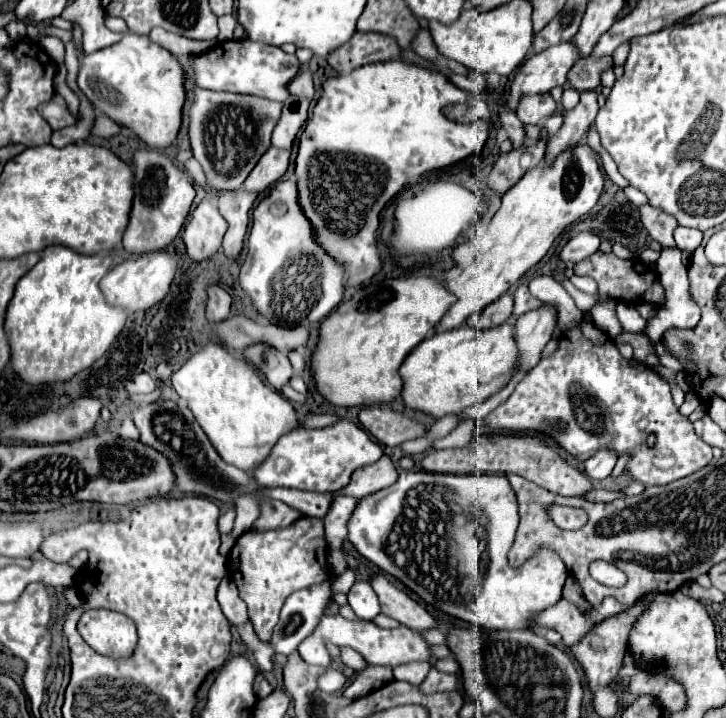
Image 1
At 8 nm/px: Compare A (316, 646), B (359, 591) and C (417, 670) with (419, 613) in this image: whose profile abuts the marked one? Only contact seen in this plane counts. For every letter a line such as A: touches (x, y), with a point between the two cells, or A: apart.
A: touches (410, 628)
B: touches (376, 595)
C: apart

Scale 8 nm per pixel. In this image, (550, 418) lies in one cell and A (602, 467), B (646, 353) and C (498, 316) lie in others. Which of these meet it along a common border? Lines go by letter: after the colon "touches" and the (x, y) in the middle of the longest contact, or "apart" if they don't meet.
A: touches (603, 448)
B: touches (643, 363)
C: apart

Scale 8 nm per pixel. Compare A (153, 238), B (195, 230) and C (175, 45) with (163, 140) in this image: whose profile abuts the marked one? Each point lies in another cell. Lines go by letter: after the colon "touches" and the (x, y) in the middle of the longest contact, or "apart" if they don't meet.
A: touches (155, 147)
B: apart
C: touches (160, 45)

